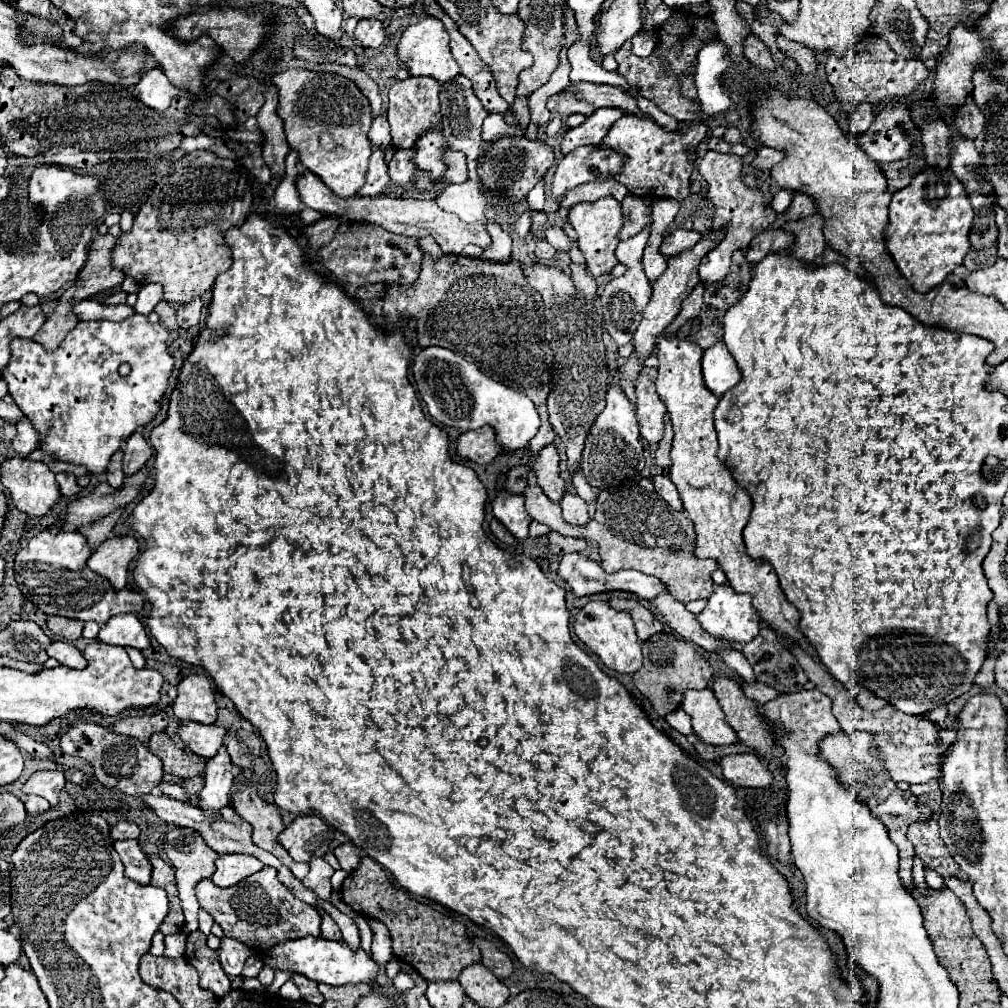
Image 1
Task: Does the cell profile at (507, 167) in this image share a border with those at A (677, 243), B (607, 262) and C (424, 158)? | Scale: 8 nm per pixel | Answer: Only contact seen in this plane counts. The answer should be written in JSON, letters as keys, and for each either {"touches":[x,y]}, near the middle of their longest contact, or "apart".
{"A":"apart","B":"apart","C":"apart"}

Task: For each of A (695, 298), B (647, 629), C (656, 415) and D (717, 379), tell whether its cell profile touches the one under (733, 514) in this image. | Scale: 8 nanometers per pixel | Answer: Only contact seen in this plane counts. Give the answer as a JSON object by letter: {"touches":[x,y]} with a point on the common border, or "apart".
{"A":{"touches":[669,333]},"B":"apart","C":{"touches":[658,393]},"D":{"touches":[703,378]}}

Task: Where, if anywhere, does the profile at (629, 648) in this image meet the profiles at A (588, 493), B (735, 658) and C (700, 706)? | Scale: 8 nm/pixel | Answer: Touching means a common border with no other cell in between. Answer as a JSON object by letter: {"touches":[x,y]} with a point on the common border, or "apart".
{"A":"apart","B":"apart","C":"apart"}

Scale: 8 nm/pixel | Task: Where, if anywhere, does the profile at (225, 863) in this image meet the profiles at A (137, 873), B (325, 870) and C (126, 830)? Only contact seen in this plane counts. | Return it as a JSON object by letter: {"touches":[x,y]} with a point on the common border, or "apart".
{"A":"apart","B":"apart","C":"apart"}

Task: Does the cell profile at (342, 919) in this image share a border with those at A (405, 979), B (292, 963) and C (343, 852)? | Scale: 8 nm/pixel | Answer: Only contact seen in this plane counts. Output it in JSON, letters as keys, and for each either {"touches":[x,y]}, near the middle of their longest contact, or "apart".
{"A":"apart","B":{"touches":[349,945]},"C":"apart"}

